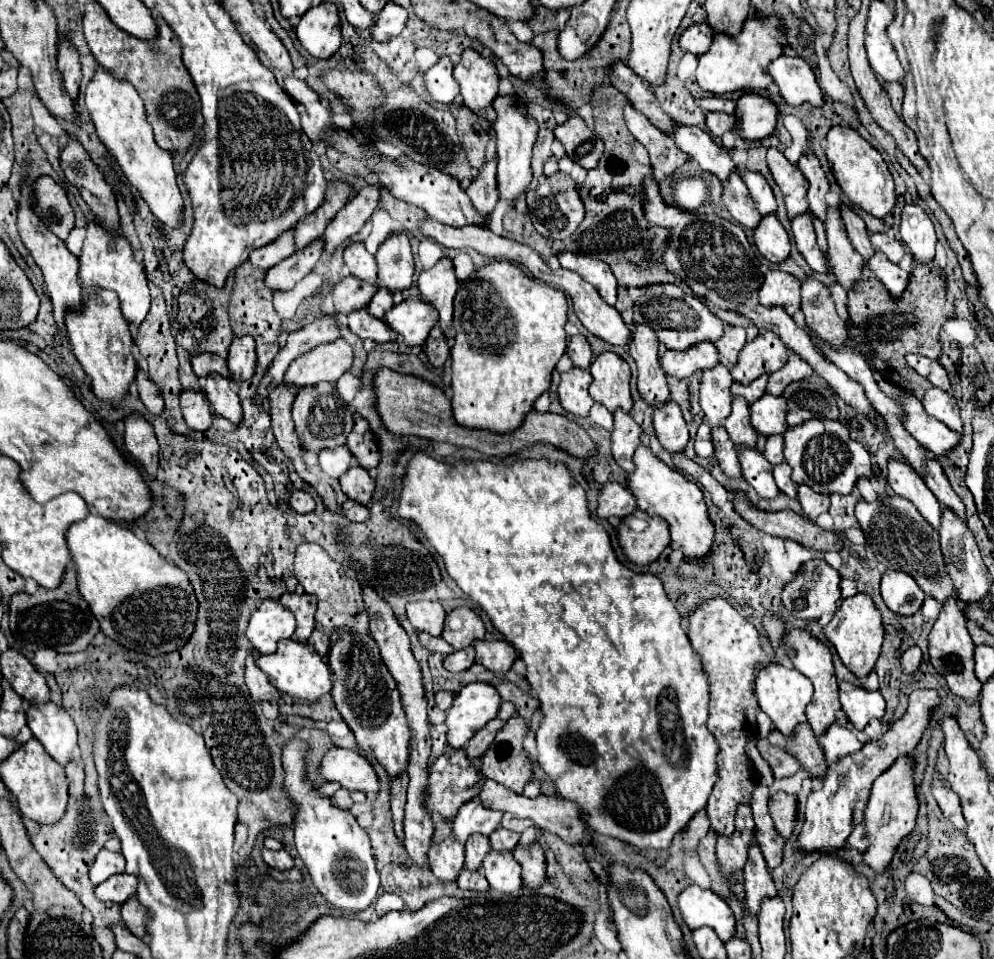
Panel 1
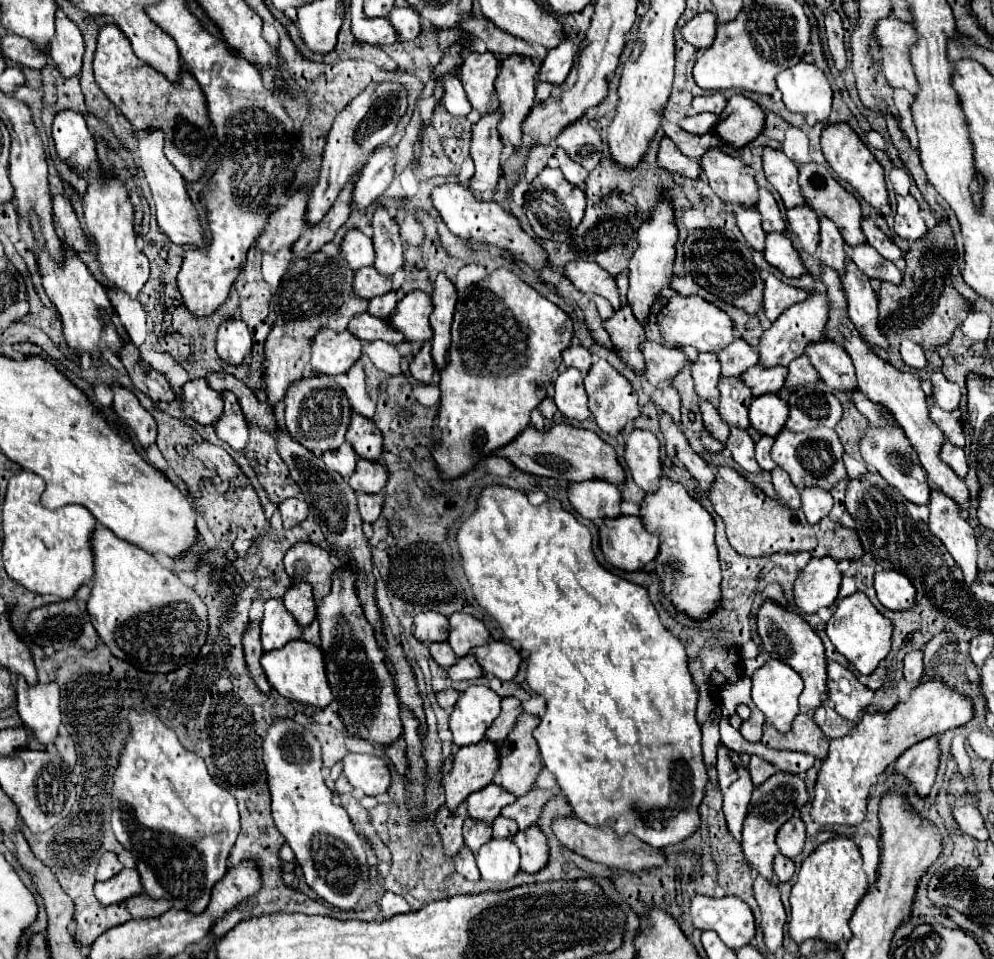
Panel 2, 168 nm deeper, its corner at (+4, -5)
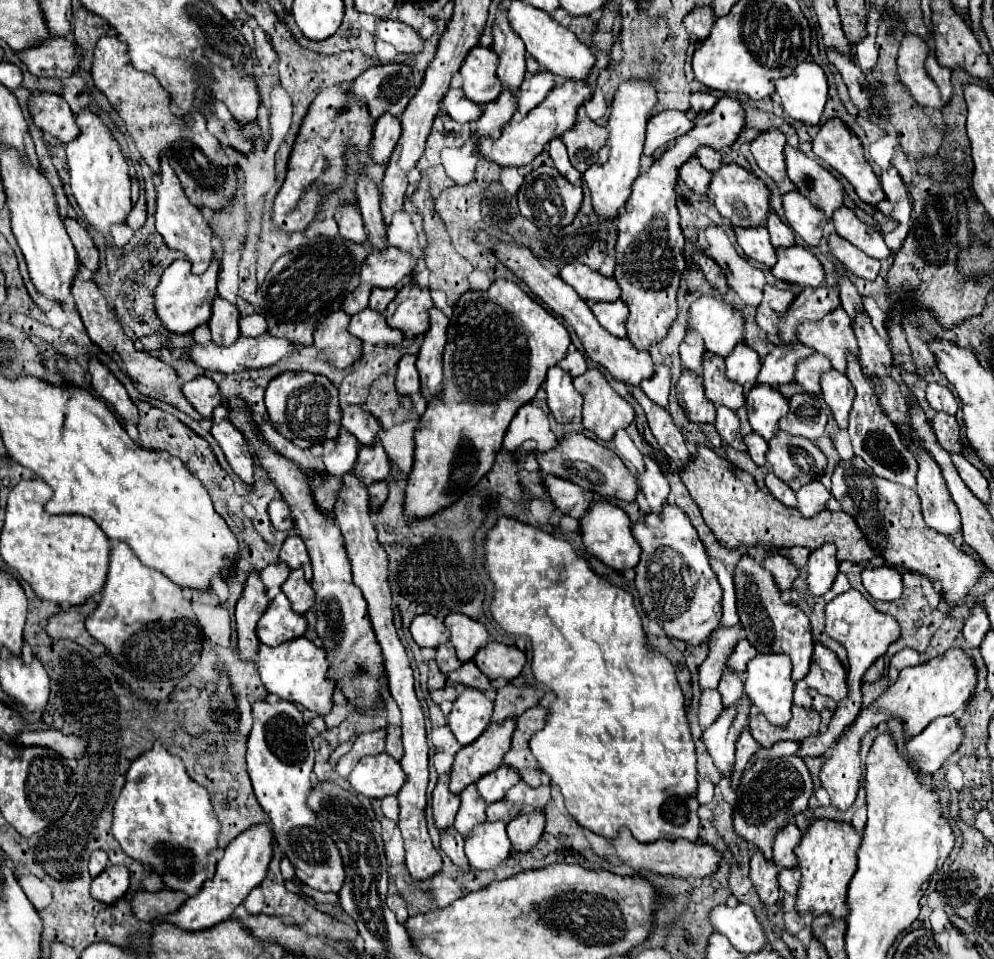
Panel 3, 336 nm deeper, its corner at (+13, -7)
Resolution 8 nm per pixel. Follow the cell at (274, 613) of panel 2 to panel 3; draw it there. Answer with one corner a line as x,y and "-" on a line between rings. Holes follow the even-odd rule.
283,592
275,600
271,600
269,608
265,610
257,626
259,640
267,646
279,646
287,640
299,638
305,634
305,630
307,630
305,616
293,612
291,602

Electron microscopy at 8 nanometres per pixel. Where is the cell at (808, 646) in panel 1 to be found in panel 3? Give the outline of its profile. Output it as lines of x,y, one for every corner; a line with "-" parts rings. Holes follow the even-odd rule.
743,554
743,558
739,558
733,570
733,582
737,594
737,614
747,640
757,648
759,654
765,652
787,654
793,662
793,682
805,678
813,654
813,636
807,614
799,610
795,604
781,600
781,590
779,586
775,586
775,580
771,578
769,570
765,570
749,554

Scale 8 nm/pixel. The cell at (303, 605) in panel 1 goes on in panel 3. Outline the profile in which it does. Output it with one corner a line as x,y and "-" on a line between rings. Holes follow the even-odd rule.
291,570
289,578
283,584
283,592
291,600
293,610
299,614
305,614
315,604
315,592
311,590
311,584
305,580
303,570

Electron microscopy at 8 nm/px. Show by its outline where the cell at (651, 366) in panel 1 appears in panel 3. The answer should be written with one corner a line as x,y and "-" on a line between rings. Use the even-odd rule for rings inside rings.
621,300
615,302
595,302
591,306
595,318
599,320
599,324
609,330
613,336
623,338
625,336
625,324
627,324
627,306

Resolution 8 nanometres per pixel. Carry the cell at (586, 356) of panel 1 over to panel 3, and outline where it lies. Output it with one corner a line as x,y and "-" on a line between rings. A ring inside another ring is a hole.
575,348
569,350
569,354
559,362
559,366
561,366
565,372
569,372
573,378
587,372
587,360
585,360
585,354
581,354
581,352
575,350

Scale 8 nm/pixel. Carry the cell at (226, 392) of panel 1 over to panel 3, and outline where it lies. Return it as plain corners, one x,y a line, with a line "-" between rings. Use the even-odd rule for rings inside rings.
225,418
221,422
213,422
211,428
213,438
219,442
223,448
227,462
231,470
249,486
253,486
253,470
255,470
255,460
253,454
249,452
249,446
243,438
243,434

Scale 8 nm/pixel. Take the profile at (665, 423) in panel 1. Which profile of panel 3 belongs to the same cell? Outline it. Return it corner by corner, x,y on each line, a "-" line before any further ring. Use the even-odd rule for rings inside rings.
663,362
655,364
655,374
647,380
643,380
639,384
643,388
643,392
659,406
667,406
667,398
669,398
669,386
671,386
671,378
669,378
669,366

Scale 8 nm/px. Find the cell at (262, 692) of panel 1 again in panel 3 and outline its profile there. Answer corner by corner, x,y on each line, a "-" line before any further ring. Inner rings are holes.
259,572
249,574
243,596
237,602
235,618
237,618
237,636
239,636
239,652
243,658
251,660
257,654
259,638
257,638
257,622
263,616
263,610
269,606
269,598
265,586
261,582

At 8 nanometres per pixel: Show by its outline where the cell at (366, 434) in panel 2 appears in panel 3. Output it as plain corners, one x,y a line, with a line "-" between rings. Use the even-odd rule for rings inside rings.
347,406
343,410
341,424
347,432
357,436
357,440
365,446
371,446
377,432
381,430
381,424
377,422
377,418
371,416
371,412
367,412
363,406

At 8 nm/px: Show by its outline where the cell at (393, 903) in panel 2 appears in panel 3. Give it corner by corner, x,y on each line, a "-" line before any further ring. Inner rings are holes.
397,894
389,896
389,898
387,898
387,906
397,914
397,920
399,920
401,924
405,924
405,922
407,922
407,918
409,918
407,902
405,902
401,896
397,896

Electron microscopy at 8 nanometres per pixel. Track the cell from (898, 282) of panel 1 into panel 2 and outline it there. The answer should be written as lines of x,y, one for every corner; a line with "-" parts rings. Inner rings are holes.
864,244
864,246
858,246
858,248
852,248
850,252
850,258
854,260
854,264
870,278
878,278
882,282
890,282
890,284
900,284
902,282
902,274
900,270
884,260
872,246

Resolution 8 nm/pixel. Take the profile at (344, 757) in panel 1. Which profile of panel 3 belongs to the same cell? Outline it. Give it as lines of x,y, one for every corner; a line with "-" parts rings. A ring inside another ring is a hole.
387,752
365,756
359,760
355,770
349,774
349,782
355,792
369,798
385,798
397,794
397,790
407,782
401,764

